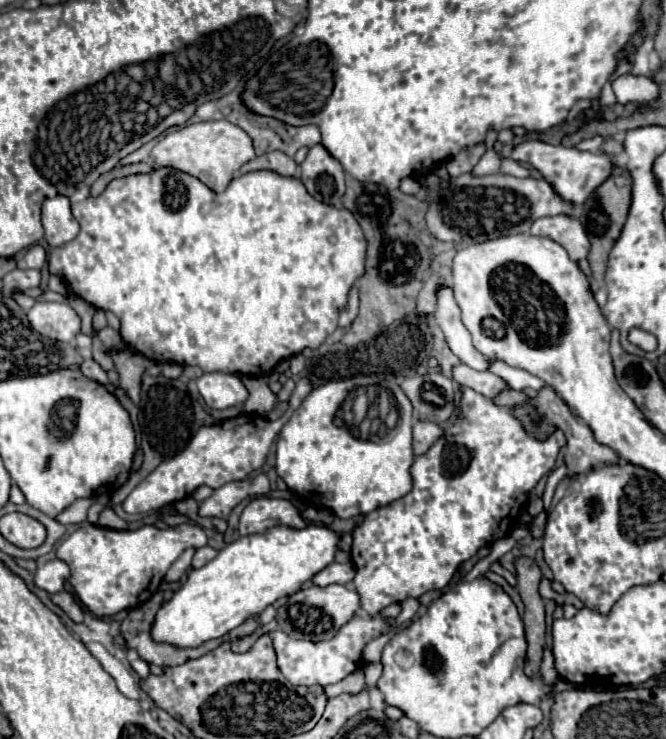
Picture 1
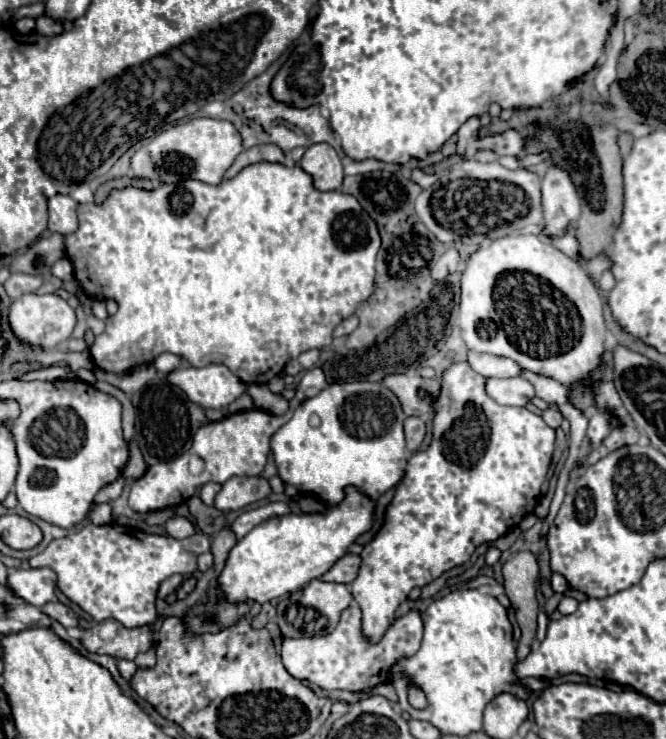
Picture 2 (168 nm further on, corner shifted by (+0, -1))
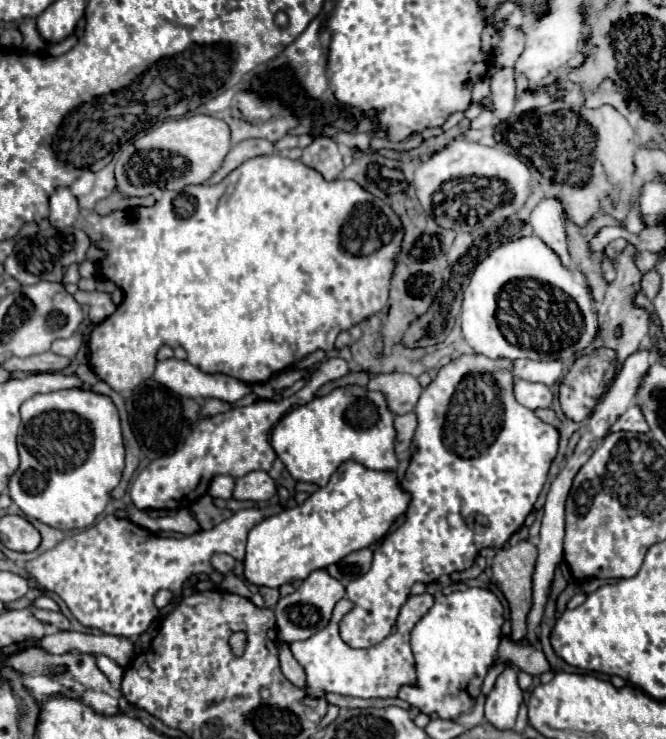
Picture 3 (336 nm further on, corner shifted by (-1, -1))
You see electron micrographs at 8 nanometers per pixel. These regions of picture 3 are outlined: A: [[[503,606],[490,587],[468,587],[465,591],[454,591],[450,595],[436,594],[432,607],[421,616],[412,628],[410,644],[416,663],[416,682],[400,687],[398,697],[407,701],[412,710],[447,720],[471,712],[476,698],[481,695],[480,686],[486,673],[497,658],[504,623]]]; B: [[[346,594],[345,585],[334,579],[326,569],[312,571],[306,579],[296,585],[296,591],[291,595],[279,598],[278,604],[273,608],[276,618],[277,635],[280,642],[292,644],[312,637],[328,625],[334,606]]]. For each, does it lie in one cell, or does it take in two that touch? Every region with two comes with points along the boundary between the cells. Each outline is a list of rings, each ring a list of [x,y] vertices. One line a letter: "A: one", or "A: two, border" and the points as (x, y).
A: one
B: one

